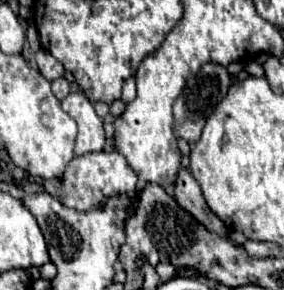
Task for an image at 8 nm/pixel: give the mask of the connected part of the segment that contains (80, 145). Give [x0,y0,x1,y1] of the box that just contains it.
[61,91,105,155]

